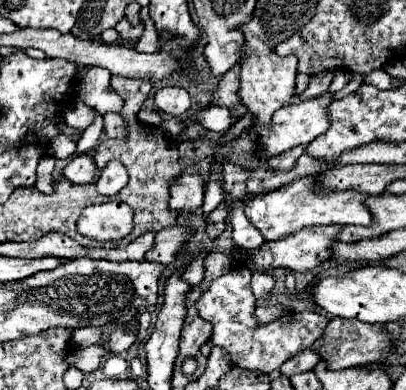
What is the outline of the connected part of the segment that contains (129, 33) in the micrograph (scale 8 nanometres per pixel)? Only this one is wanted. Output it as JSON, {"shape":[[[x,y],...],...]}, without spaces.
{"shape":[[[121,20],[115,27],[119,33],[119,38],[116,44],[121,44],[128,41],[130,47],[135,47],[136,42],[141,38],[144,31],[144,24],[140,23],[139,28],[133,28],[129,21]]]}

